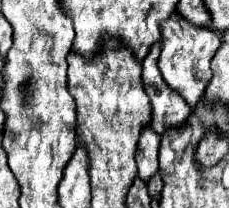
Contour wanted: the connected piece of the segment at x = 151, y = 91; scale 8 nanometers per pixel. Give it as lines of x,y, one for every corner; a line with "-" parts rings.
153,44
151,52
143,60
143,84
153,106
151,128
157,134
165,132
167,128
179,128
191,114
191,106
181,98
181,94
173,92
165,84
157,68
159,52
161,52
161,44

